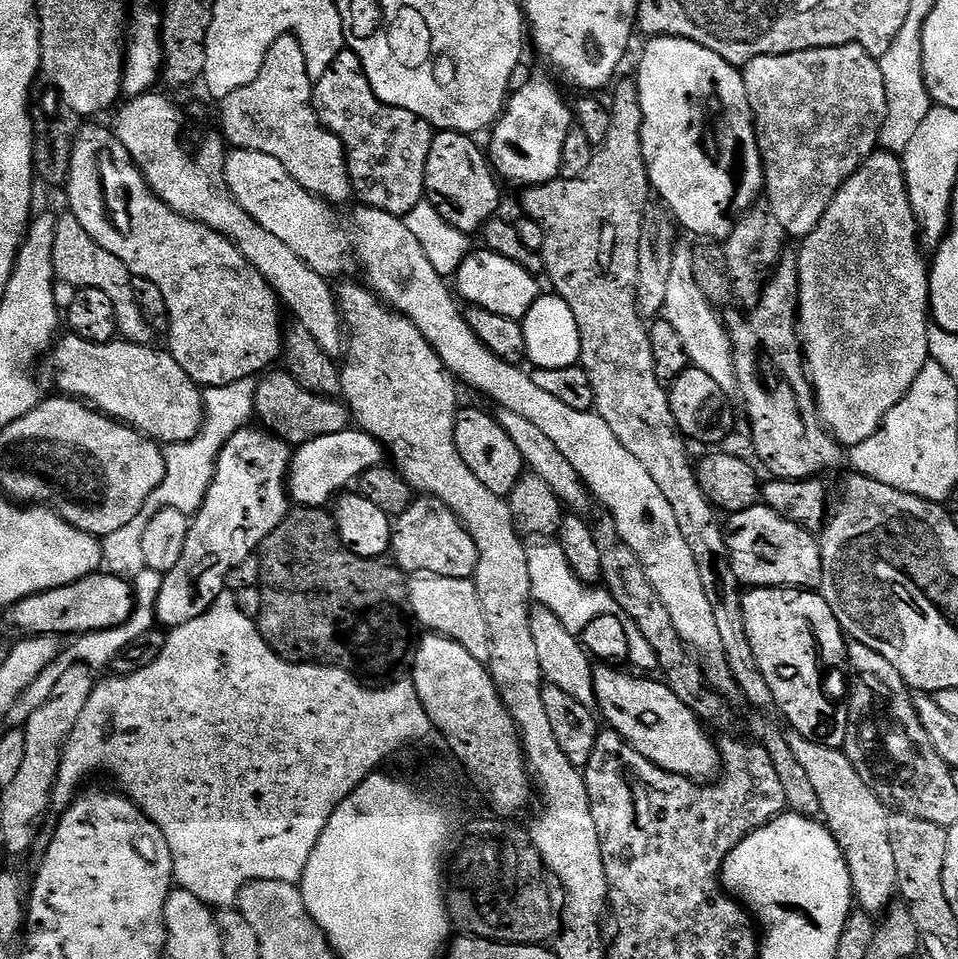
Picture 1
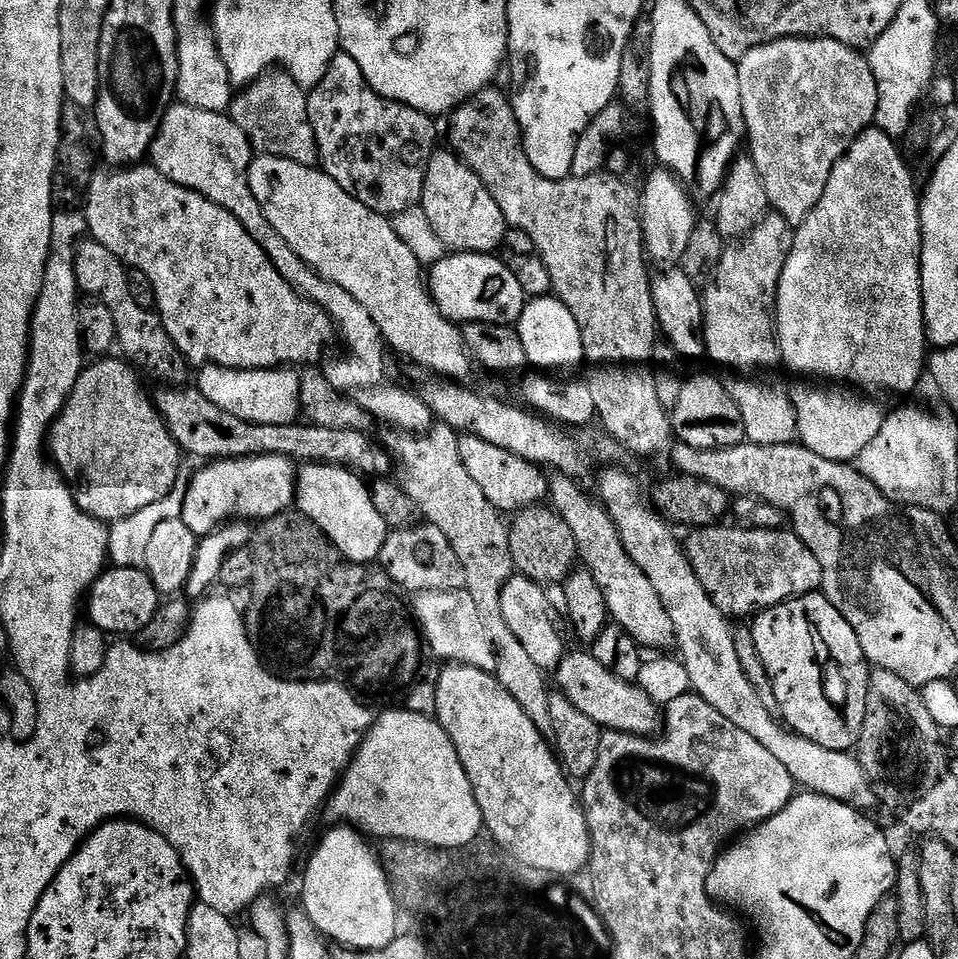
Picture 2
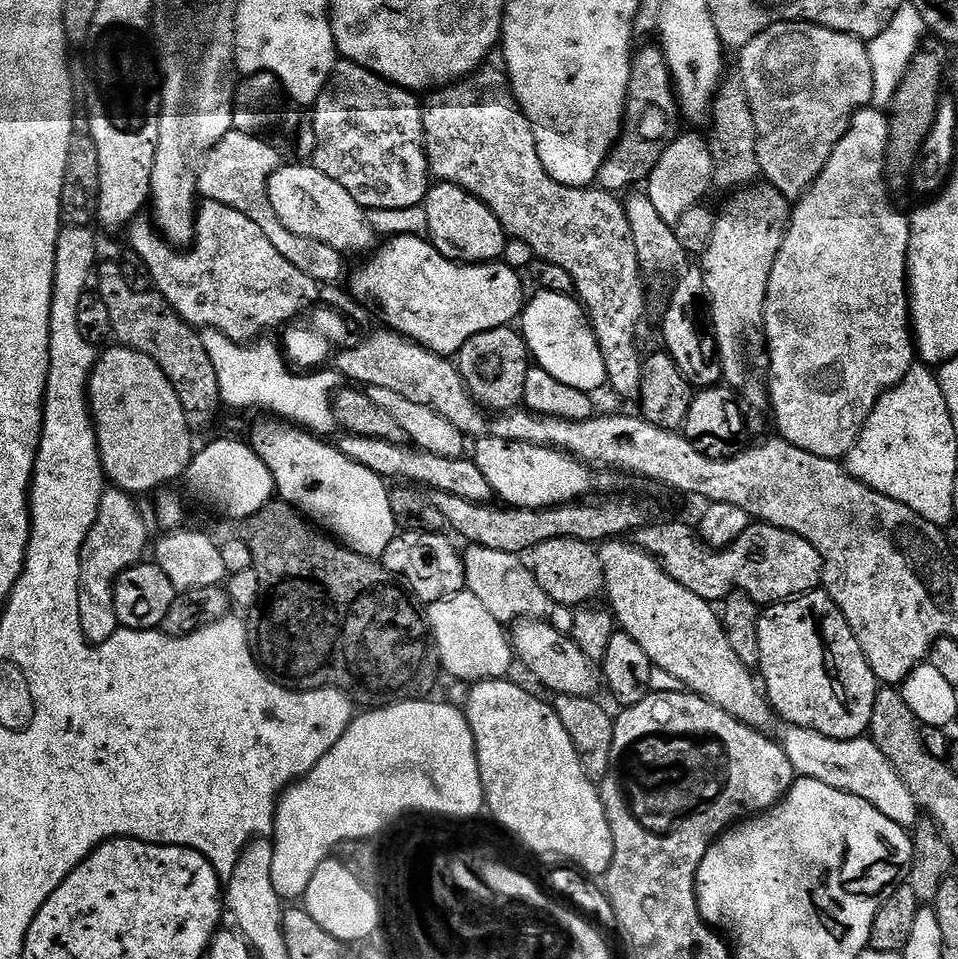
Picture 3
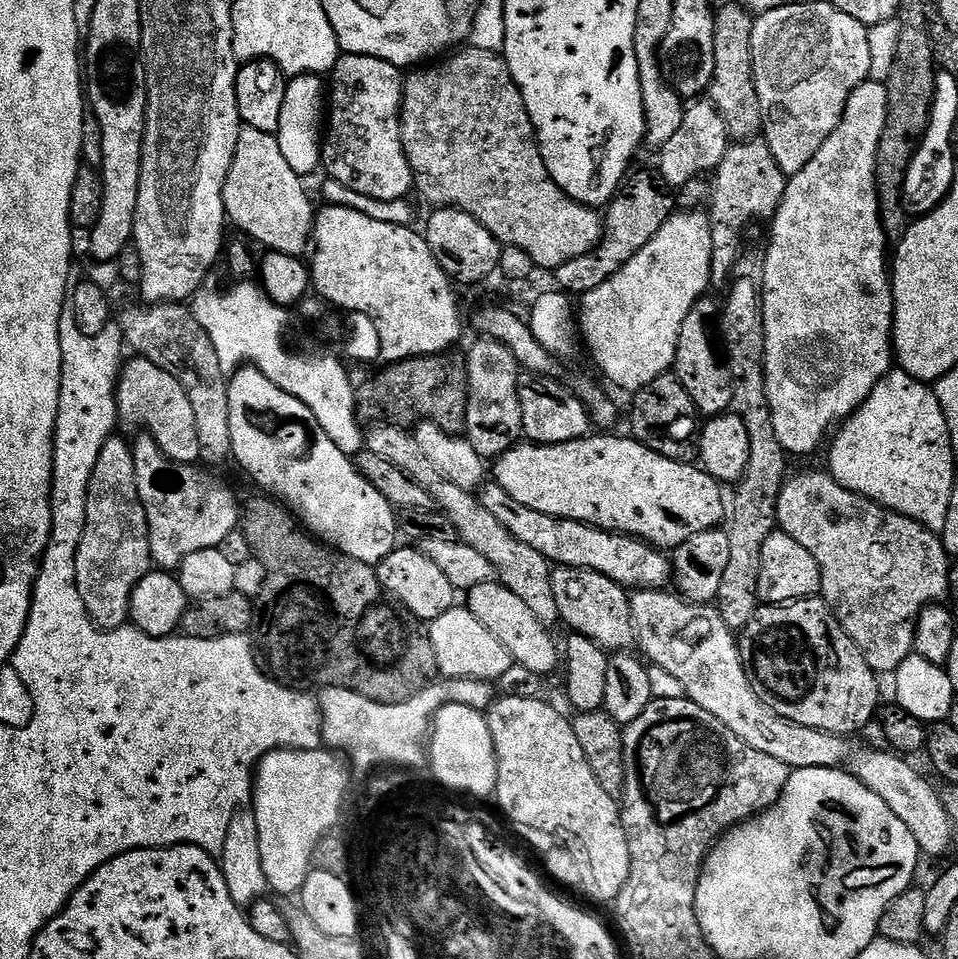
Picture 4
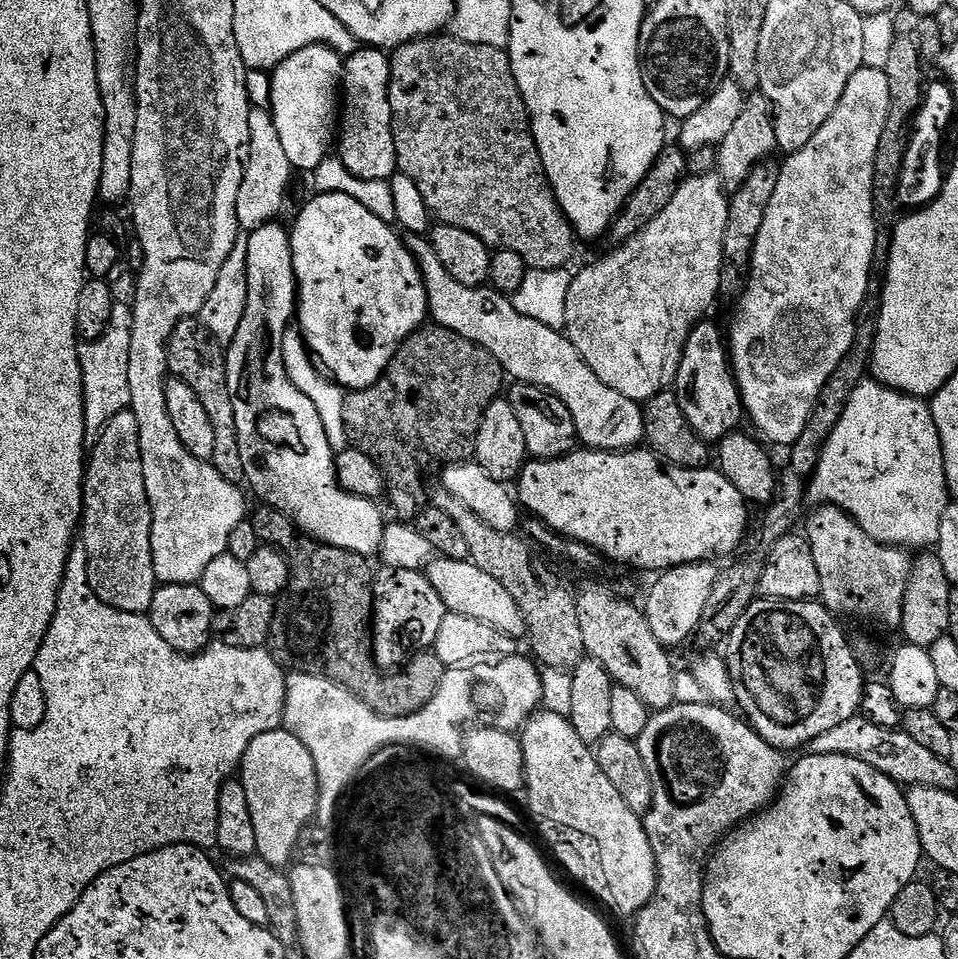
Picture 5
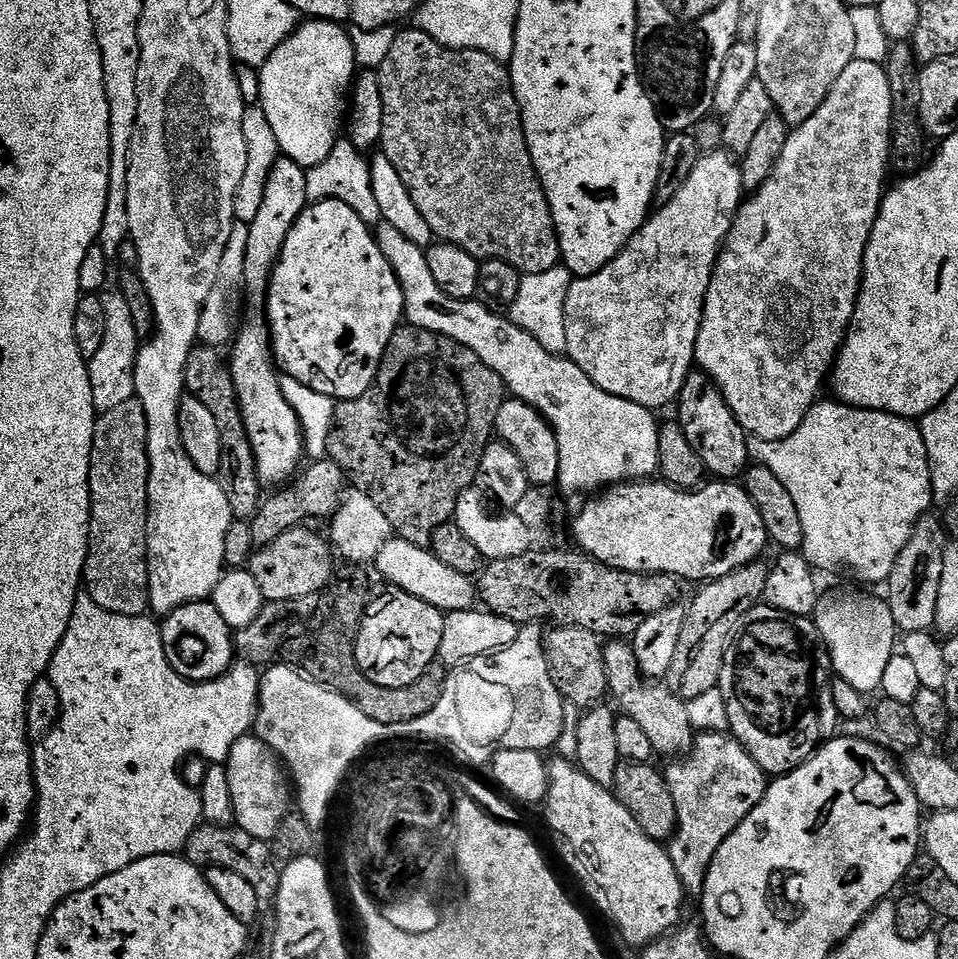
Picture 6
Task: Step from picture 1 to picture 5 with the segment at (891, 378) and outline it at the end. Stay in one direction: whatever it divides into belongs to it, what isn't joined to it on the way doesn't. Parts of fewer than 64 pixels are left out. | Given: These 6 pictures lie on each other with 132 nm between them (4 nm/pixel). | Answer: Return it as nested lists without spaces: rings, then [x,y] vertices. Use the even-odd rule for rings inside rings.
[[[861,66],[846,82],[844,92],[840,95],[840,101],[837,102],[830,118],[826,118],[826,122],[818,130],[818,134],[814,134],[814,138],[810,138],[810,142],[806,142],[806,146],[802,146],[802,150],[791,153],[785,159],[788,161],[781,168],[778,168],[774,198],[770,198],[770,206],[766,206],[766,216],[762,218],[762,230],[758,230],[756,241],[752,247],[750,267],[747,269],[749,272],[746,272],[746,283],[743,285],[742,295],[739,297],[739,299],[741,298],[740,305],[737,306],[736,313],[732,316],[732,325],[726,328],[726,352],[730,357],[730,372],[740,391],[740,403],[747,419],[748,416],[752,419],[753,426],[761,432],[759,435],[769,445],[784,444],[784,446],[790,446],[798,438],[798,434],[802,434],[802,430],[806,430],[806,422],[818,402],[822,386],[826,386],[830,374],[834,374],[834,370],[838,370],[838,366],[848,357],[848,353],[857,343],[856,315],[859,314],[860,307],[868,300],[867,284],[872,278],[875,248],[878,245],[876,208],[872,205],[872,196],[874,197],[876,192],[875,155],[878,154],[879,140],[882,138],[884,127],[887,126],[890,106],[890,82],[887,80],[886,72],[879,68]]]

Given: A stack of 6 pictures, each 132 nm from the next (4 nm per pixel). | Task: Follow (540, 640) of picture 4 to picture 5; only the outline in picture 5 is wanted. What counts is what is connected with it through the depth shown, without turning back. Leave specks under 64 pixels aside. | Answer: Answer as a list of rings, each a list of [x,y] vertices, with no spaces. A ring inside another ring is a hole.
[[[437,559],[427,569],[426,579],[432,585],[432,591],[443,602],[451,615],[465,616],[474,622],[490,626],[501,637],[525,635],[524,619],[510,594],[490,574],[478,570],[478,566],[468,560]]]

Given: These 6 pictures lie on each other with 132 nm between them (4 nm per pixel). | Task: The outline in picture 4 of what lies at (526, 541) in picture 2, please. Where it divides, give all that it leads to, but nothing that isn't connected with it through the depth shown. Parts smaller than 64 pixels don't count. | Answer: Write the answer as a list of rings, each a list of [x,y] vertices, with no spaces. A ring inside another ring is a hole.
[[[553,567],[554,602],[558,602],[560,620],[572,627],[578,636],[593,640],[609,654],[620,654],[637,643],[636,627],[632,621],[632,602],[629,589],[610,582],[604,574],[581,568]]]

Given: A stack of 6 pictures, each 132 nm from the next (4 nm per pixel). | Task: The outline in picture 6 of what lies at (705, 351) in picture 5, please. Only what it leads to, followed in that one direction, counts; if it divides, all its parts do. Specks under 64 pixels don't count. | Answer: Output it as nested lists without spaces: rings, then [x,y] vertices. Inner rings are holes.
[[[703,370],[689,372],[678,397],[680,416],[678,423],[690,441],[690,446],[696,448],[696,453],[702,458],[705,473],[714,475],[724,482],[732,482],[743,477],[750,464],[748,451],[749,435],[741,426],[740,420],[730,410],[724,401],[720,387],[708,377]]]

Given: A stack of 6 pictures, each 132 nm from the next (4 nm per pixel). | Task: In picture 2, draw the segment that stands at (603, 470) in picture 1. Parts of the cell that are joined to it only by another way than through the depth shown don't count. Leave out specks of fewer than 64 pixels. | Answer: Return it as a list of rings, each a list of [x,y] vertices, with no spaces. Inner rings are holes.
[[[257,155],[248,168],[248,181],[270,226],[274,226],[274,230],[278,230],[278,234],[286,238],[290,250],[294,250],[294,254],[298,254],[298,258],[302,258],[304,264],[319,273],[324,280],[342,286],[358,302],[362,302],[393,353],[401,352],[402,355],[409,356],[416,363],[434,371],[431,373],[441,374],[457,382],[467,381],[467,376],[472,372],[472,364],[474,365],[474,353],[464,340],[463,331],[448,320],[436,304],[423,264],[398,236],[389,217],[358,202],[334,182],[334,178],[310,164],[290,162],[277,156]],[[608,466],[608,469],[601,474],[599,499],[608,509],[614,526],[618,526],[618,534],[622,538],[622,544],[626,546],[626,552],[634,558],[634,562],[638,562],[638,566],[644,571],[646,578],[650,578],[654,590],[658,590],[658,596],[662,598],[662,606],[666,606],[666,610],[670,614],[670,622],[674,626],[674,634],[676,635],[675,647],[680,648],[680,652],[678,651],[679,659],[684,661],[686,674],[690,674],[692,692],[706,702],[710,702],[710,706],[714,706],[714,710],[718,710],[718,714],[722,714],[722,718],[726,718],[726,722],[734,722],[734,726],[738,726],[738,730],[742,730],[745,734],[750,734],[750,738],[762,742],[762,746],[766,746],[766,750],[770,750],[770,754],[774,754],[774,758],[778,758],[778,762],[782,762],[782,766],[786,766],[786,770],[790,770],[792,779],[801,789],[817,792],[819,796],[829,796],[830,799],[840,800],[843,804],[851,804],[857,810],[868,810],[872,803],[875,805],[878,797],[873,792],[872,784],[866,778],[860,761],[852,752],[826,750],[806,738],[797,736],[795,732],[785,727],[777,717],[766,714],[766,709],[758,699],[758,694],[754,694],[754,686],[750,686],[746,673],[738,662],[738,653],[734,650],[733,625],[730,623],[729,617],[724,616],[722,610],[718,610],[718,606],[714,606],[710,594],[706,594],[706,590],[702,590],[702,582],[698,582],[698,578],[690,566],[683,543],[679,539],[676,541],[676,536],[672,533],[674,531],[673,525],[652,507],[646,499],[645,489],[644,492],[640,489],[639,482],[630,473],[623,472],[622,469],[616,467],[620,466]]]

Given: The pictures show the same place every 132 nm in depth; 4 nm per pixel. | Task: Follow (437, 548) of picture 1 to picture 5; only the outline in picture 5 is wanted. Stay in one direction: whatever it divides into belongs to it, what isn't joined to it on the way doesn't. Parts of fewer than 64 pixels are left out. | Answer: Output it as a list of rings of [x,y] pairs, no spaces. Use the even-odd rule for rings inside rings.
[[[393,571],[371,585],[370,655],[377,668],[399,670],[413,654],[431,649],[446,615],[432,585],[417,572]]]

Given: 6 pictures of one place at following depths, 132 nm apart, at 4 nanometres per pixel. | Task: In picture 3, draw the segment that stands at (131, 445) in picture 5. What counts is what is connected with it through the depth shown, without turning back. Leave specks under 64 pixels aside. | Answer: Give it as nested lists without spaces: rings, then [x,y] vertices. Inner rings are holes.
[[[109,487],[100,498],[98,518],[94,526],[90,526],[90,534],[86,534],[86,542],[82,546],[78,615],[84,639],[92,646],[106,642],[106,638],[117,632],[112,588],[122,573],[145,559],[144,551],[150,548],[148,528],[132,500],[135,499],[129,493]]]

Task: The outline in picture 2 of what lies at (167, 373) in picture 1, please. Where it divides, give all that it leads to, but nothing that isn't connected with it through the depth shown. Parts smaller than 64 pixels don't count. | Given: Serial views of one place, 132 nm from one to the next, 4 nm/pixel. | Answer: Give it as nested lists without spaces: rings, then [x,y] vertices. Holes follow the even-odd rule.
[[[164,386],[160,393],[155,393],[154,403],[160,412],[160,417],[166,422],[170,434],[176,439],[181,453],[192,456],[201,456],[201,461],[211,462],[223,458],[235,458],[237,456],[284,456],[293,462],[315,462],[317,464],[338,464],[341,468],[347,468],[357,474],[363,474],[368,478],[384,478],[393,471],[394,457],[387,447],[384,448],[376,440],[367,436],[367,431],[359,428],[334,429],[326,426],[318,426],[311,422],[293,422],[291,424],[255,424],[246,422],[230,410],[222,410],[222,406],[214,406],[210,398],[201,394],[195,386]]]

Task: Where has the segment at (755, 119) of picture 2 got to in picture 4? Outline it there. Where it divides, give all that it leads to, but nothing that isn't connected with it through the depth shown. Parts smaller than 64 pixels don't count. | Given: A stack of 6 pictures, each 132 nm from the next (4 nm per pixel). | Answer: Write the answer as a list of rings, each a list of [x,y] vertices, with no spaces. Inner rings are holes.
[[[785,2],[780,8],[759,13],[752,26],[752,69],[762,106],[764,127],[762,139],[770,146],[774,162],[791,177],[822,150],[822,142],[834,134],[850,94],[870,77],[869,25],[850,18],[827,2],[820,4],[792,4]]]

